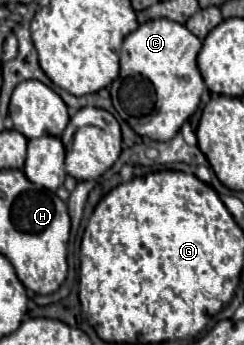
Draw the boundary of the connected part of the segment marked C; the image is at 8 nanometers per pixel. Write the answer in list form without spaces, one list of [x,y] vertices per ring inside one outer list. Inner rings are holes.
[[[153,19],[129,33],[121,47],[121,75],[111,85],[111,101],[131,129],[153,141],[169,141],[197,111],[207,90],[197,67],[197,55],[205,39],[197,39],[185,25],[169,19]]]

